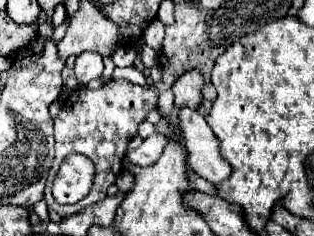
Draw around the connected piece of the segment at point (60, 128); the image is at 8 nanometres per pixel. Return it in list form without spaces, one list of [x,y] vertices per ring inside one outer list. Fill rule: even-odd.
[[[111,79],[107,81],[101,89],[93,91],[89,87],[81,87],[77,91],[73,91],[67,99],[67,103],[63,105],[63,109],[59,111],[59,115],[55,117],[55,161],[49,170],[49,175],[44,189],[44,199],[49,205],[49,209],[57,211],[61,217],[71,217],[79,211],[83,211],[85,207],[99,203],[107,197],[107,187],[115,183],[117,175],[123,169],[123,157],[127,151],[129,141],[137,135],[137,127],[139,123],[145,119],[145,115],[151,109],[157,109],[157,93],[153,89],[145,89],[141,85],[135,85],[127,79]],[[69,153],[83,153],[87,155],[97,169],[95,175],[95,183],[91,193],[75,203],[75,205],[59,205],[55,203],[53,195],[51,195],[51,183],[59,171],[61,161],[69,155]]]

